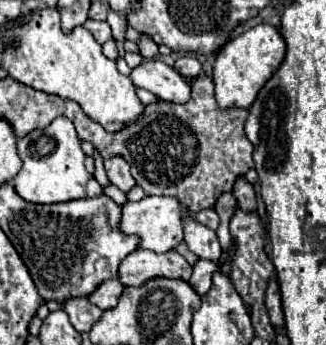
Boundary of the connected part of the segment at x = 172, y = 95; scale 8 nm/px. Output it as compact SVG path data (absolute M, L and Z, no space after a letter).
M144 60L130 74L130 80L138 88L146 88L164 102L186 104L192 98L190 84L170 66L160 60Z

